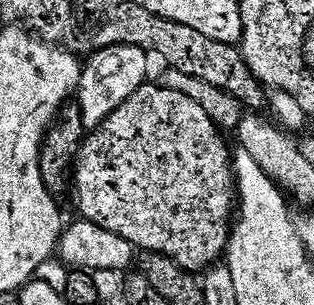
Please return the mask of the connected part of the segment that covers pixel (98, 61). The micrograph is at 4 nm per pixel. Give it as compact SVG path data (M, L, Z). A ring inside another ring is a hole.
M112 46L88 55L81 72L81 84L75 95L76 105L81 107L81 119L86 131L92 132L102 126L139 87L146 85L149 74L150 55L143 48Z

